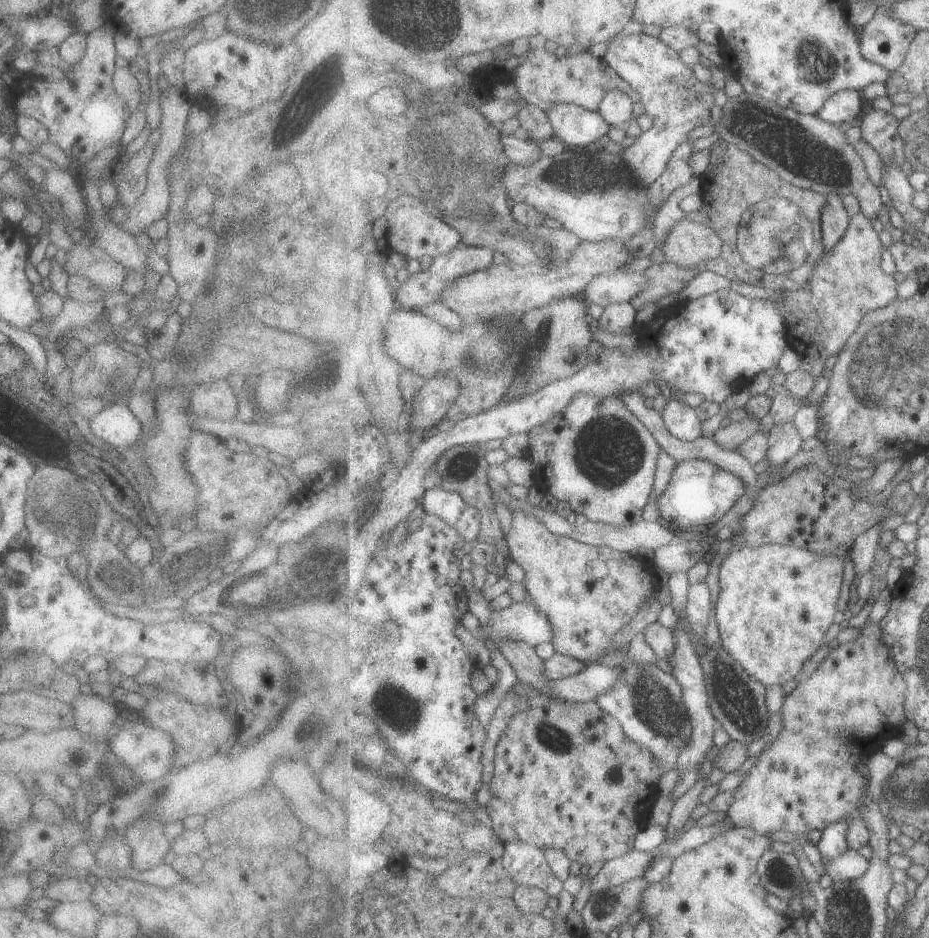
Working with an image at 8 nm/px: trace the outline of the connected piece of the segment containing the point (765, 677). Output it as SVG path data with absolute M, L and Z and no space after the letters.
M745 545L742 549L734 549L721 566L721 592L716 614L722 646L743 665L742 668L745 667L752 676L761 681L766 687L774 685L782 687L786 682L799 678L806 660L810 660L820 650L820 647L828 641L831 621L833 613L835 613L833 605L839 601L839 598L842 598L842 594L839 591L842 575L846 572L846 562L844 560L848 557L850 555L846 557L837 554L826 556L809 548L792 547L791 545L763 545L760 547Z

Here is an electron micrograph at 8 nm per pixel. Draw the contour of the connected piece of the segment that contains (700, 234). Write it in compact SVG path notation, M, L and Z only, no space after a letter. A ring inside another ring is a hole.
M682 220L680 225L669 230L663 250L667 261L684 269L694 270L698 275L712 270L722 256L724 242L708 226Z

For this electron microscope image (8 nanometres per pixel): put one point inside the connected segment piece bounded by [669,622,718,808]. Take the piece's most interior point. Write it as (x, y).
(688, 672)

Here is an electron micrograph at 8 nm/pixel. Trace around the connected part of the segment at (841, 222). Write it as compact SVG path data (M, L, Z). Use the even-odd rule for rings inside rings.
M842 194L828 196L828 204L822 210L823 232L825 236L826 250L834 250L840 240L848 234L851 225L851 217L844 206Z

